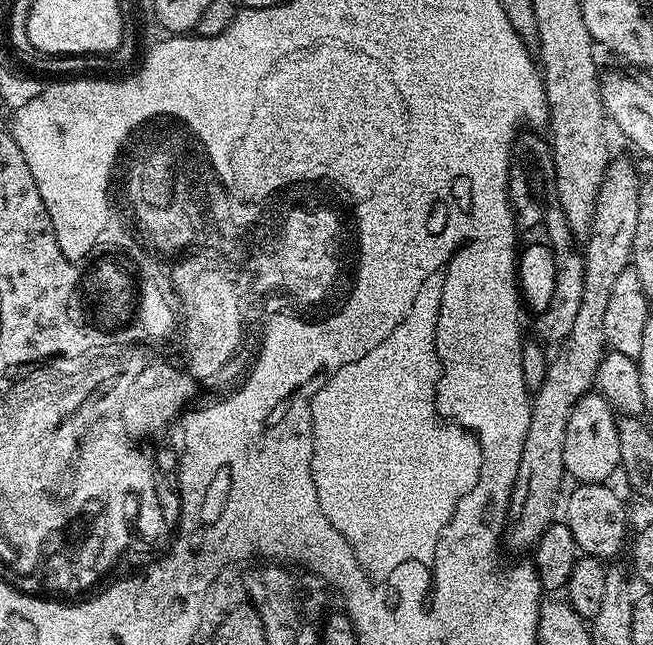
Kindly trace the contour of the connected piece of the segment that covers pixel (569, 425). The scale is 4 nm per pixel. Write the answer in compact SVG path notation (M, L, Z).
M593 390L585 394L570 410L570 418L566 422L565 441L562 442L562 462L564 471L573 481L581 484L603 484L612 471L620 468L620 447L618 446L618 430L616 429L617 413L612 405L604 401L599 391Z

